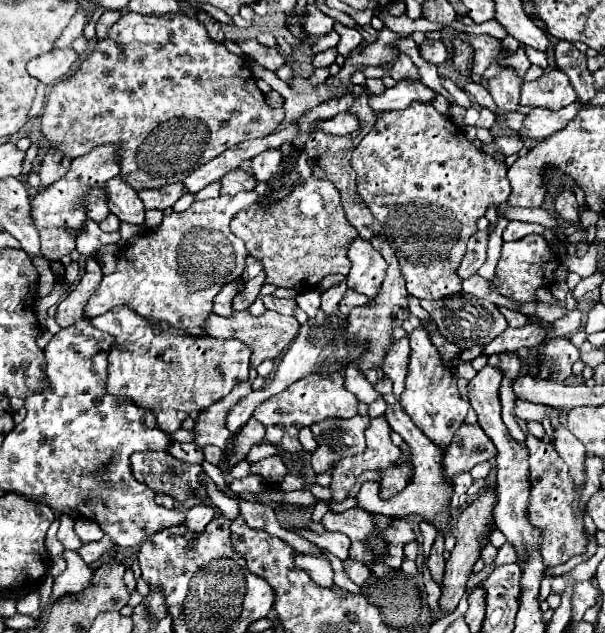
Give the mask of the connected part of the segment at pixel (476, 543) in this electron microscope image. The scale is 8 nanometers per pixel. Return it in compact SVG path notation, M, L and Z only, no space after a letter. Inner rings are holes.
M488 490L484 492L480 498L476 498L460 516L456 522L456 546L450 552L450 558L446 562L446 574L444 574L444 590L442 590L442 598L440 598L440 606L444 610L444 614L450 614L460 598L466 592L466 582L472 574L472 566L476 564L476 560L480 558L482 552L482 542L486 538L486 534L490 532L490 528L494 526L494 506L496 506L496 490Z

